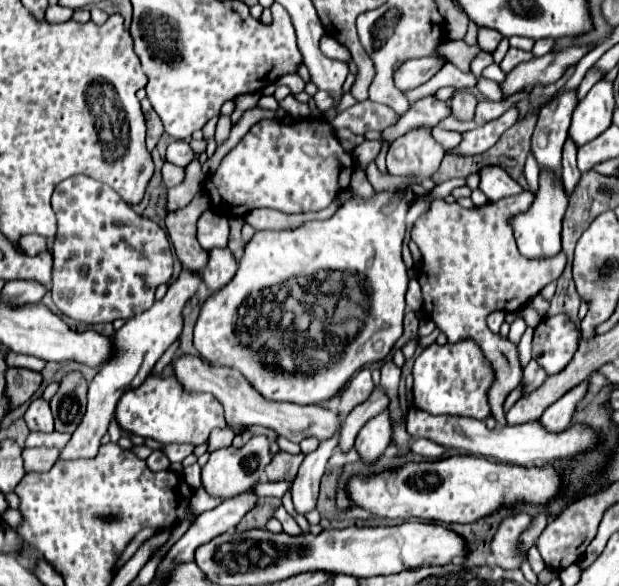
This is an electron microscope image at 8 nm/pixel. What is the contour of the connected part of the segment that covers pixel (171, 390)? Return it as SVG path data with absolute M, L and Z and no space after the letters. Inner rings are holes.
M149 376L139 388L125 392L117 404L115 418L121 428L143 438L149 436L161 444L189 442L197 446L209 438L213 428L225 426L221 402L213 394L185 394L173 376Z

